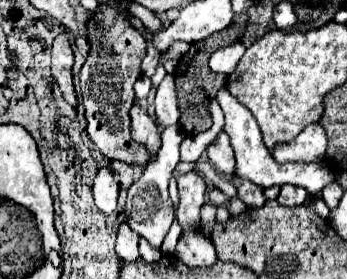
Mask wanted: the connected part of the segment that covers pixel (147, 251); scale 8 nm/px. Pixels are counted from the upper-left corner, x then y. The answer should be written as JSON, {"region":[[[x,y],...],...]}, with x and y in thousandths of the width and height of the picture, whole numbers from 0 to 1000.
{"region":[[[406,857],[406,871],[401,871],[401,900],[406,900],[406,921],[412,921],[418,935],[429,935],[429,943],[458,935],[464,914],[470,914],[458,892],[441,892],[418,857]]]}

